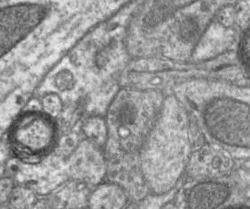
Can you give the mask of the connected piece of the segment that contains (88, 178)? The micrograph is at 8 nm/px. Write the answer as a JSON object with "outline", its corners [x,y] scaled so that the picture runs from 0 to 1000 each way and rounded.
{"outline":[[[328,656],[296,727],[268,756],[276,856],[304,856],[380,900],[424,861],[424,770],[408,708]]]}

